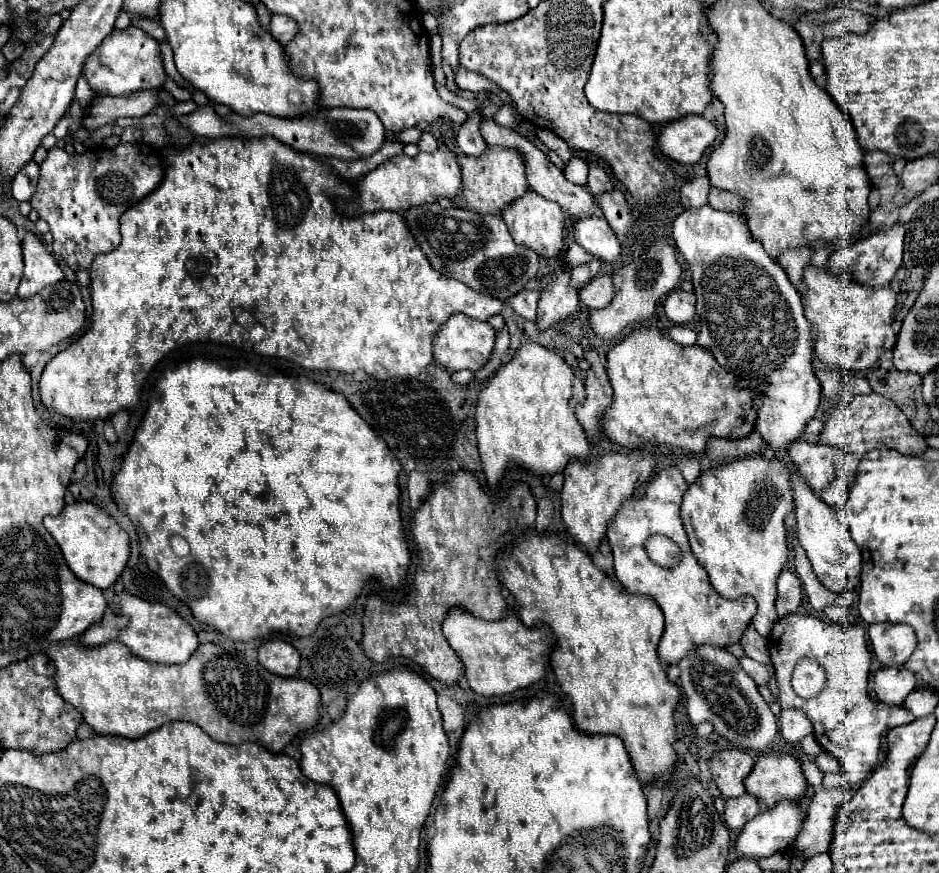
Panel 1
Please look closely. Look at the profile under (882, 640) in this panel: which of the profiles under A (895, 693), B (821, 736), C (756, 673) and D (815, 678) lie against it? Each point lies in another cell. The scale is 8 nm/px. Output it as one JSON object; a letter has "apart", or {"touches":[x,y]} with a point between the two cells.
{"A":{"touches":[892,666]},"B":{"touches":[869,646]},"C":"apart","D":"apart"}

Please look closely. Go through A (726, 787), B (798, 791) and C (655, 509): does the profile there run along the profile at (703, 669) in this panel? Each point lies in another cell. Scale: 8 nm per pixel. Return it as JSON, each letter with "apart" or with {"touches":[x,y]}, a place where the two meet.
{"A":{"touches":[738,747]},"B":{"touches":[767,754]},"C":{"touches":[700,646]}}

